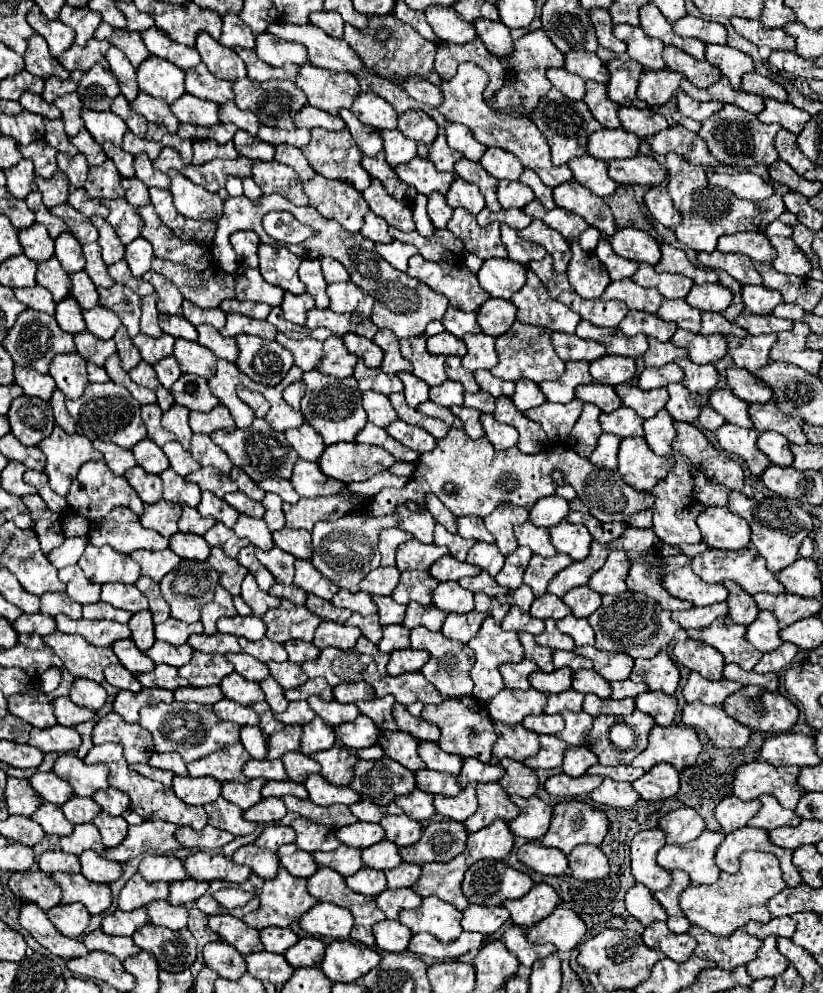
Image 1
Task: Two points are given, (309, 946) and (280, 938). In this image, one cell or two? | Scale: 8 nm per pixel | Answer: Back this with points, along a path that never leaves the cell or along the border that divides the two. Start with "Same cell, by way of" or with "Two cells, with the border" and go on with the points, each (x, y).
Two cells, with the border (284, 954), (285, 951), (289, 949), (289, 947), (292, 947), (300, 939)

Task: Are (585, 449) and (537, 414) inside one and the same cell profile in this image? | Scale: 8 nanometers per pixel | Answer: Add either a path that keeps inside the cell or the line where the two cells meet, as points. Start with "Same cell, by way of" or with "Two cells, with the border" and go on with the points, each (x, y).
Two cells, with the border (565, 445), (567, 439), (569, 438), (569, 435), (571, 434), (571, 431), (573, 430), (573, 427), (577, 424), (577, 421), (581, 416), (584, 403)

